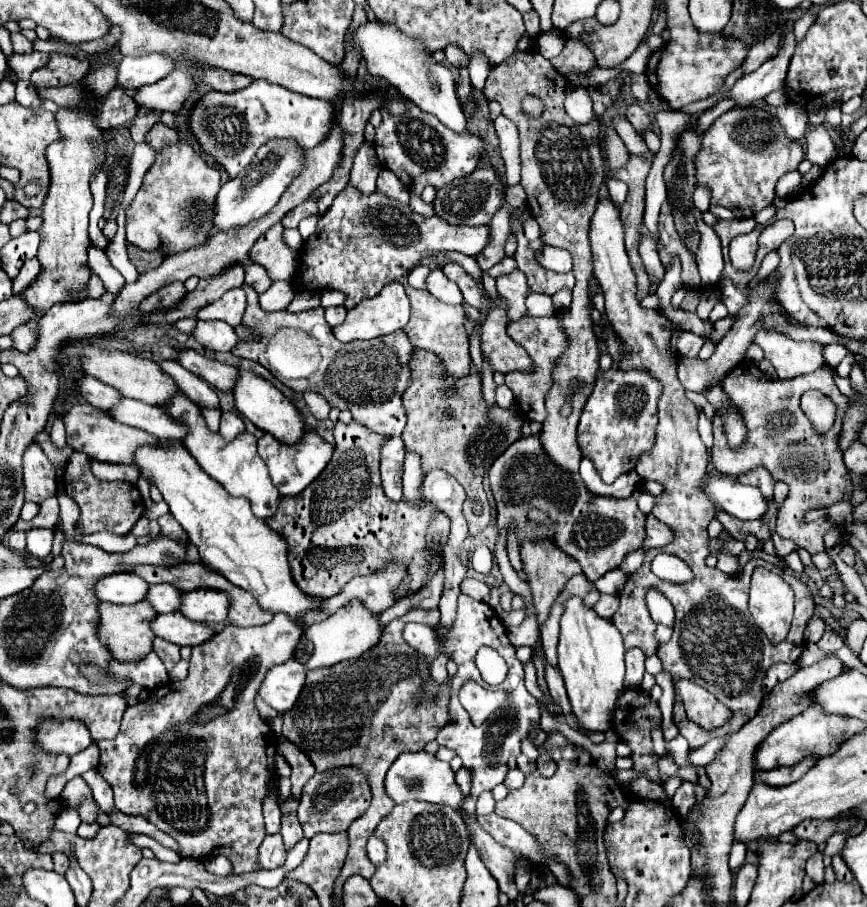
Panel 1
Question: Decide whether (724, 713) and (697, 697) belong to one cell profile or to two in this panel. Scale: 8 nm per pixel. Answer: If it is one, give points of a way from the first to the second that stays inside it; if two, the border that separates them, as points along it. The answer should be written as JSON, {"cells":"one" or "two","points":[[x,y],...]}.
{"cells":"one","points":[[713,713]]}

